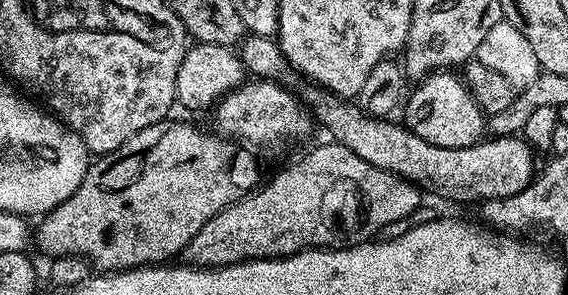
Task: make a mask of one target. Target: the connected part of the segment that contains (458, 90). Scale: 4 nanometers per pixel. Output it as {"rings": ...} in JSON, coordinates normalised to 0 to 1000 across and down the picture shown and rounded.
{"rings":[[[808,247],[755,251],[754,261],[738,268],[731,292],[732,308],[717,322],[708,359],[708,414],[722,447],[732,451],[745,475],[780,488],[785,502],[820,502],[854,464],[856,390]]]}

